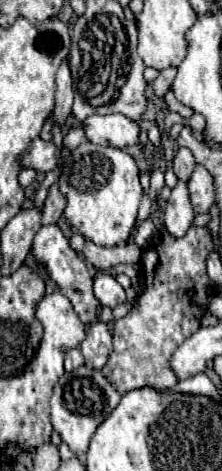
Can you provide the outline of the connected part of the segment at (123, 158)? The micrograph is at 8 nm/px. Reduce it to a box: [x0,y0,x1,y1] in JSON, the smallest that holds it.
[58,142,142,246]

